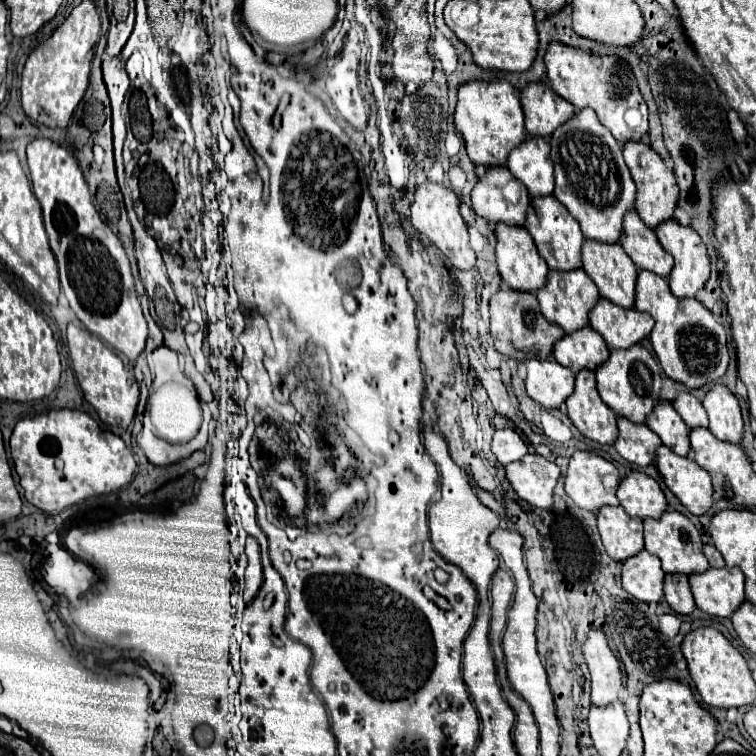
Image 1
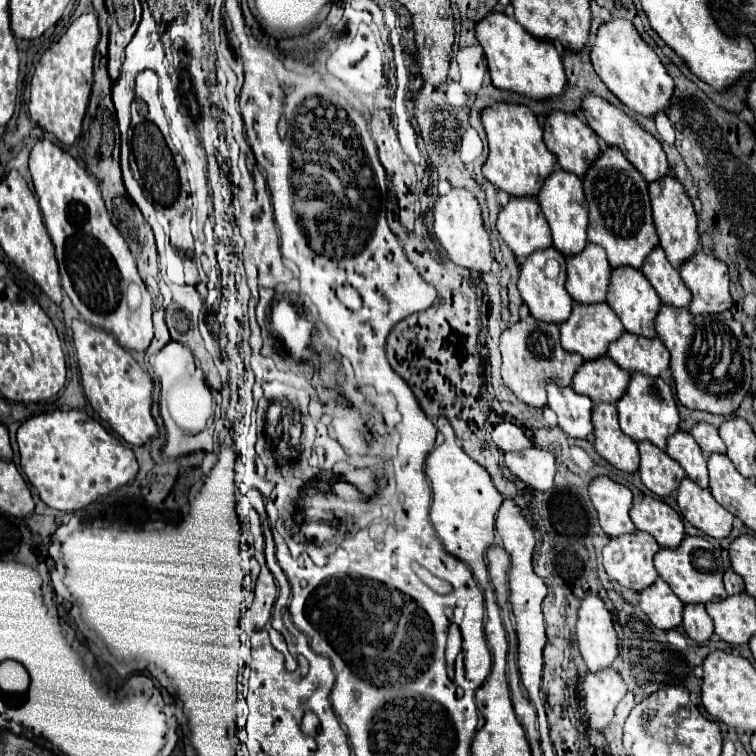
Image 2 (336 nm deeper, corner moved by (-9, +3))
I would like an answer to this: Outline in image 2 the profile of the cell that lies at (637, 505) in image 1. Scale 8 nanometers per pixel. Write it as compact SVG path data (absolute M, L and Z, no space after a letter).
M646 496L630 510L636 530L648 532L662 548L678 548L684 540L684 524L680 516L660 498Z

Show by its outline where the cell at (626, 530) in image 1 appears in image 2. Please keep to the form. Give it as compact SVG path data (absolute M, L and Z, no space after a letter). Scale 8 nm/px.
M646 532L612 538L602 552L604 570L610 580L618 582L620 586L642 592L658 578L658 572L652 562L658 550L658 542Z

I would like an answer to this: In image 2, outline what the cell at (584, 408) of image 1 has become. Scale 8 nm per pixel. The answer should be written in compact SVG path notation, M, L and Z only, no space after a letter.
M596 404L592 410L594 448L614 468L634 474L640 468L638 446L618 426L618 412L614 404Z

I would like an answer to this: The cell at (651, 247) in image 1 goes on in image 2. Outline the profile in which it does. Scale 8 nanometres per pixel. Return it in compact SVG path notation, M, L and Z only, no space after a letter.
M658 246L644 262L642 274L658 292L660 300L672 308L688 308L692 296L686 284L682 282L678 270L670 266L664 250Z

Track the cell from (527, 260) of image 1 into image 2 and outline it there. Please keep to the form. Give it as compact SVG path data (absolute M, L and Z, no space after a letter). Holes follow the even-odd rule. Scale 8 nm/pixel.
M548 248L548 250L540 250L536 254L532 254L522 266L520 266L520 280L518 280L518 290L522 294L524 304L530 308L530 314L540 320L540 322L548 322L548 324L562 324L570 312L572 312L572 298L566 292L566 262L564 256L556 250L556 248ZM554 258L560 262L560 274L556 278L548 278L544 272L546 262Z

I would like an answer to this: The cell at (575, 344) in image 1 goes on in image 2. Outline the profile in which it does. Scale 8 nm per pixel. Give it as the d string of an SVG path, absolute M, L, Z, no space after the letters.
M602 356L592 362L584 362L582 368L576 372L572 380L572 388L576 394L584 394L592 398L592 402L610 402L616 404L626 388L628 388L630 376L628 372L620 370L612 358Z

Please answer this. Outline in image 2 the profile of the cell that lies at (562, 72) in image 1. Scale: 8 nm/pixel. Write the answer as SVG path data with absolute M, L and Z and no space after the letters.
M588 94L584 98L584 104L582 106L584 106L582 112L584 112L590 128L600 136L600 140L604 140L612 148L616 146L618 150L622 150L624 156L626 156L626 160L644 176L646 182L656 182L656 180L660 180L660 178L664 178L668 174L670 166L668 166L666 154L662 150L662 144L652 134L648 134L646 130L642 130L622 110L618 110L616 106L612 106L610 102L606 102L604 98L594 96L594 94Z

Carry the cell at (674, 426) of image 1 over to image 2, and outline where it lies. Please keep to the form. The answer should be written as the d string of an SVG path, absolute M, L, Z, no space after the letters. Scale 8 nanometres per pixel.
M676 432L672 438L668 438L666 452L686 470L686 476L690 480L694 480L702 488L708 488L706 456L688 432Z

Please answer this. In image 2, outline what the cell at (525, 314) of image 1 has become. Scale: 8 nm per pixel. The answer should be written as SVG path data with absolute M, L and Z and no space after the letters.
M532 316L512 324L500 336L502 352L502 380L524 404L542 410L546 406L546 386L556 382L556 386L570 386L576 370L582 366L580 354L568 354L560 346L560 332L556 324L540 322Z

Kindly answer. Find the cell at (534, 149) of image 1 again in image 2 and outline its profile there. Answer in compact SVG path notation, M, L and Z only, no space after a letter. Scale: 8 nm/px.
M554 170L538 194L538 204L550 224L554 248L560 250L564 256L580 254L588 244L588 238L586 238L588 210L586 210L586 198L584 198L580 178L574 174L566 174L566 170Z

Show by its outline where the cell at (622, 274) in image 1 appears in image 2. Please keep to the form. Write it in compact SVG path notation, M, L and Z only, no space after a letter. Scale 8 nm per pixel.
M630 266L612 270L612 280L610 280L606 302L622 320L626 332L632 332L632 334L638 334L644 338L656 336L654 318L656 318L662 302L660 302L660 298L656 298L656 290L652 290L652 286L648 286L648 280L644 278L644 274L640 274L640 270L632 270Z

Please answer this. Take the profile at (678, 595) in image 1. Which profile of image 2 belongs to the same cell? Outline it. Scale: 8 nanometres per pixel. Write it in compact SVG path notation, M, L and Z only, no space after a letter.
M690 604L690 606L684 608L682 626L684 626L686 636L690 636L698 644L710 640L710 636L714 634L712 618L708 618L708 612L702 604Z

